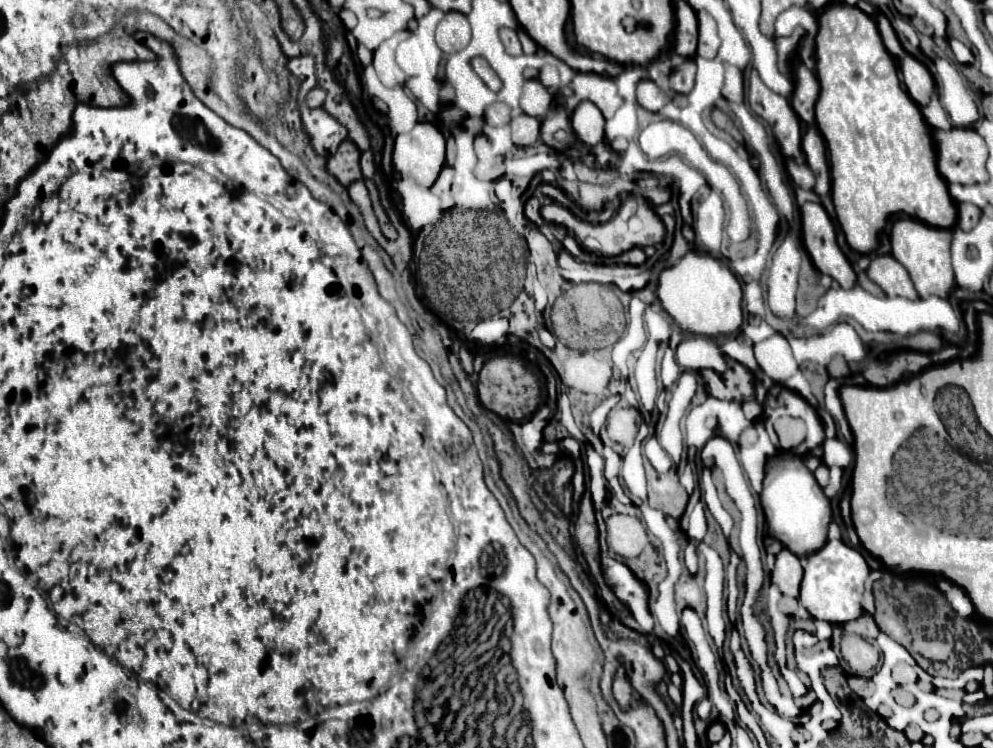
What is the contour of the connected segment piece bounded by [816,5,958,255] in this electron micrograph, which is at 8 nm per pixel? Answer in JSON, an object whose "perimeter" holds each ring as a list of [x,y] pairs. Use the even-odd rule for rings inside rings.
{"perimeter":[[[832,5],[820,15],[818,25],[816,71],[820,81],[820,99],[816,103],[816,123],[820,121],[818,129],[828,143],[832,163],[832,201],[848,245],[862,255],[874,253],[880,247],[878,235],[886,229],[886,223],[898,215],[922,219],[922,223],[930,223],[930,227],[952,229],[958,213],[954,207],[956,203],[948,193],[948,185],[936,167],[934,139],[930,139],[932,129],[918,105],[900,87],[896,65],[878,35],[874,19],[858,7]]]}

